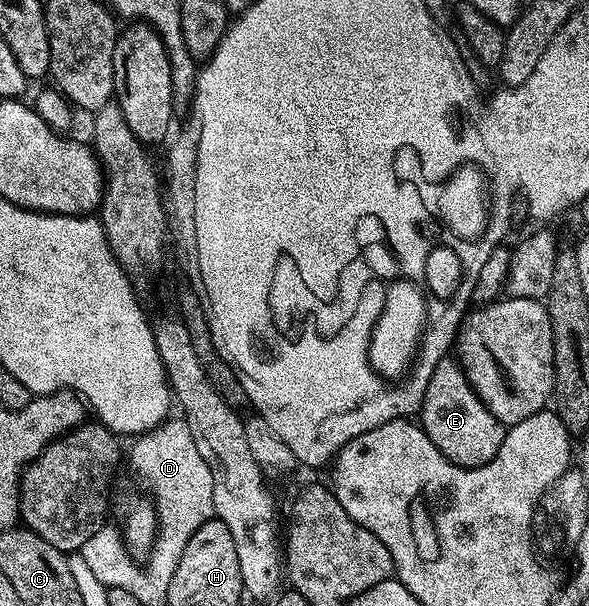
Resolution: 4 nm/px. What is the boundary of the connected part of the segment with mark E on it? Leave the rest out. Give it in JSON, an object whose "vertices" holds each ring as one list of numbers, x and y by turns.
{"vertices":[[453,357,440,359,434,370,429,371,429,376,420,407,420,425,428,440,432,440,438,451,457,466,483,466,491,462,496,452,500,452,507,427,492,416]]}

